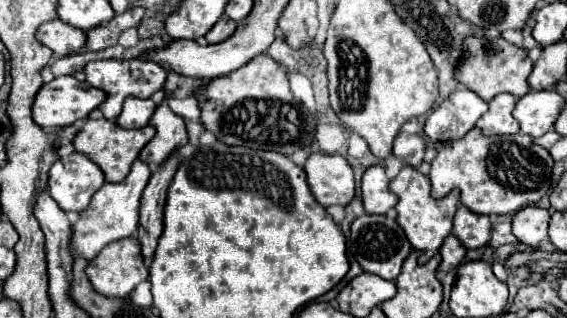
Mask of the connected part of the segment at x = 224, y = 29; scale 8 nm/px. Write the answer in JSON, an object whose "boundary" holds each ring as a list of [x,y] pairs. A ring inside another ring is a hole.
{"boundary":[[[221,17],[221,19],[213,25],[213,29],[205,35],[205,39],[207,39],[207,43],[221,43],[221,41],[229,39],[235,29],[237,29],[237,23],[235,23],[233,19]]]}

